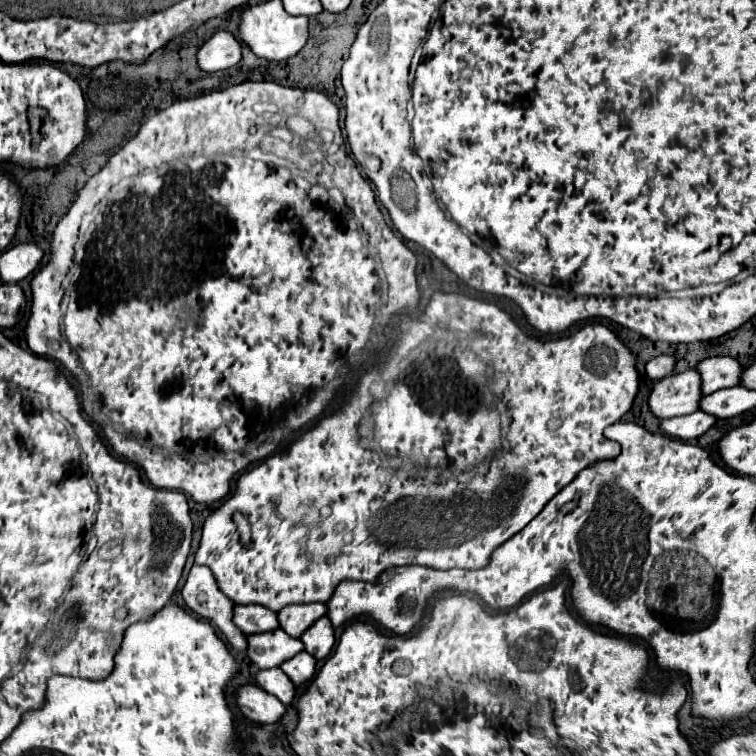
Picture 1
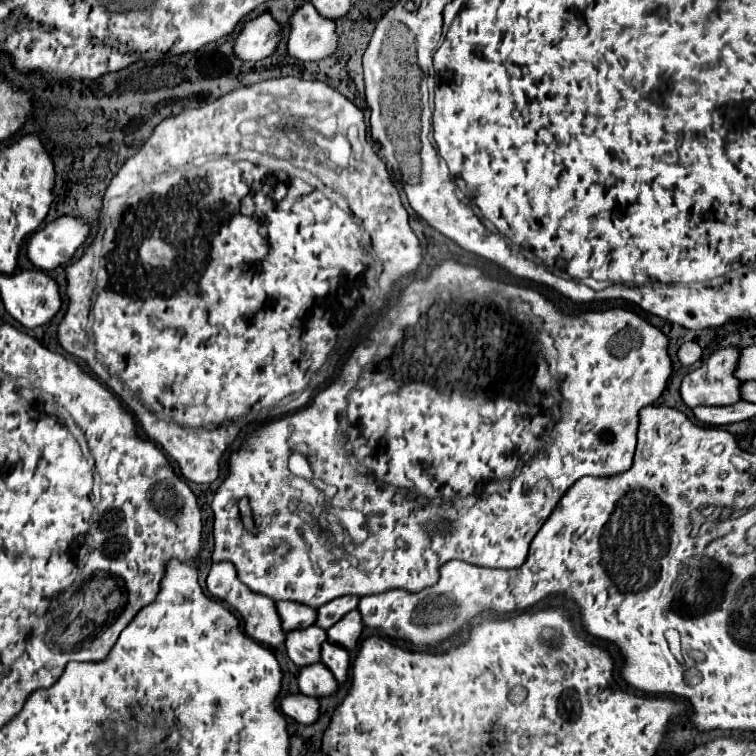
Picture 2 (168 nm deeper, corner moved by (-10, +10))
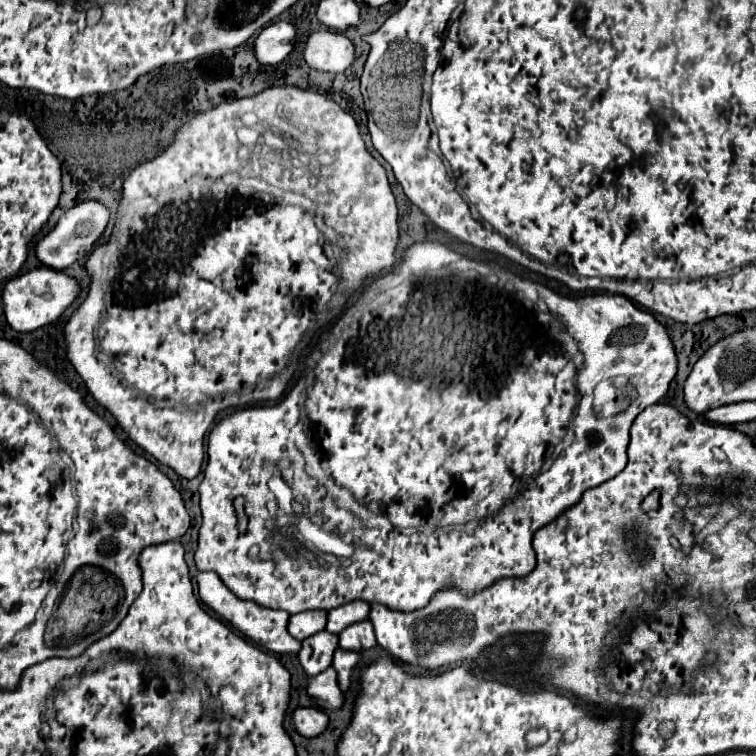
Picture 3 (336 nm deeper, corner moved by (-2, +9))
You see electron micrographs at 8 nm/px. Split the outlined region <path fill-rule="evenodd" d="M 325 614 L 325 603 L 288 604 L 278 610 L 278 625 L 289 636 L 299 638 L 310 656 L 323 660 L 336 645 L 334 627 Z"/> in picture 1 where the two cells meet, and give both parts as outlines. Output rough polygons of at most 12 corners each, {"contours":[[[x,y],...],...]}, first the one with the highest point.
{"contours":[[[325,603],[288,604],[278,610],[278,625],[299,638],[327,614]],[[326,615],[299,636],[316,660],[327,659],[336,645]]]}

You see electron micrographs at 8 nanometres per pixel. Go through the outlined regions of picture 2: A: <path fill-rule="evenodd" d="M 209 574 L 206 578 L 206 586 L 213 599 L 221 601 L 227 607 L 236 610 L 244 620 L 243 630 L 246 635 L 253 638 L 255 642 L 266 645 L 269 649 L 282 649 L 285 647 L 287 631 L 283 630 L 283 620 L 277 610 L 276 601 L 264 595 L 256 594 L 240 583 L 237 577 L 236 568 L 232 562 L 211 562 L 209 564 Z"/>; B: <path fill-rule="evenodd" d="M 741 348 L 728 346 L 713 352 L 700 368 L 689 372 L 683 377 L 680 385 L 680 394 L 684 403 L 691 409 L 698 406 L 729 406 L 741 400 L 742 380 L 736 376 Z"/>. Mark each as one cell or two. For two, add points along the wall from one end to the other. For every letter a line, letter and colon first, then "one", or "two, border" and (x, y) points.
A: one
B: one

